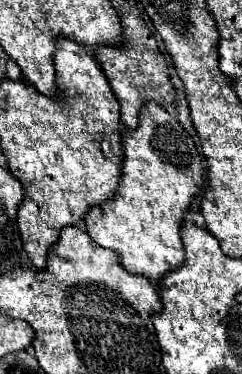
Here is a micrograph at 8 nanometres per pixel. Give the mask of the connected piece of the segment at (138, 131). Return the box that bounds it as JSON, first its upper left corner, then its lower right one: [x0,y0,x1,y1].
[84,102,204,282]

